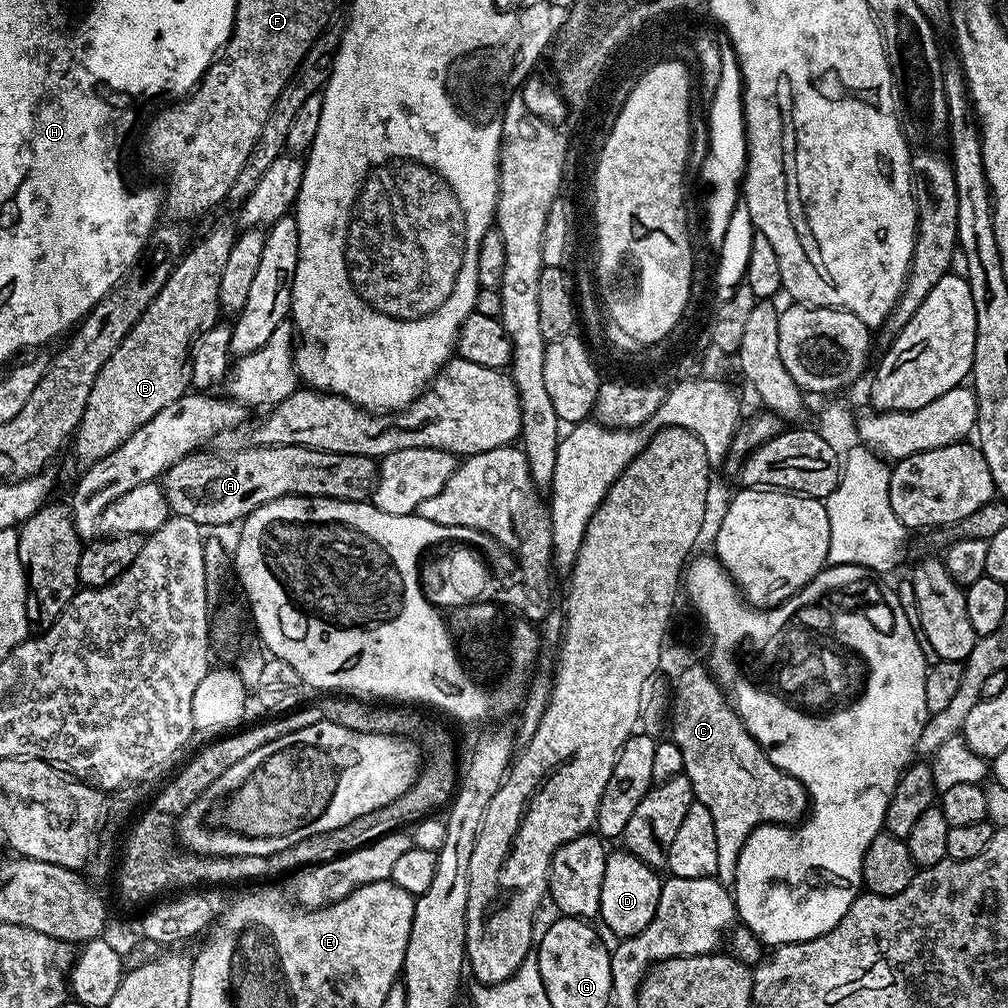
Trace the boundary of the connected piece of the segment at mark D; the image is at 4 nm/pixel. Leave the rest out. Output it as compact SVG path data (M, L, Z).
M612 850L608 854L606 874L602 878L602 898L598 920L599 923L604 923L616 938L623 938L638 934L646 930L646 926L650 926L658 910L662 876L657 869L646 866L646 862L639 860L634 853L627 850L619 851Z

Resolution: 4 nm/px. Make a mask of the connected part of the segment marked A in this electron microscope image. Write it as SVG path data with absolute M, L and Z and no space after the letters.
M287 444L286 446L268 445L251 446L252 448L244 448L241 452L232 452L229 456L215 456L209 450L197 450L184 456L181 460L170 466L170 468L162 476L162 487L164 489L164 497L168 500L168 507L177 516L185 516L194 521L195 524L207 526L207 524L232 524L243 521L245 516L249 516L254 510L258 510L258 506L269 504L270 501L277 500L284 496L308 496L308 497L332 497L335 500L350 500L364 502L371 497L372 490L376 485L376 478L378 475L378 466L373 457L364 455L346 455L334 454L330 451L318 451L313 448L300 447L297 444Z

